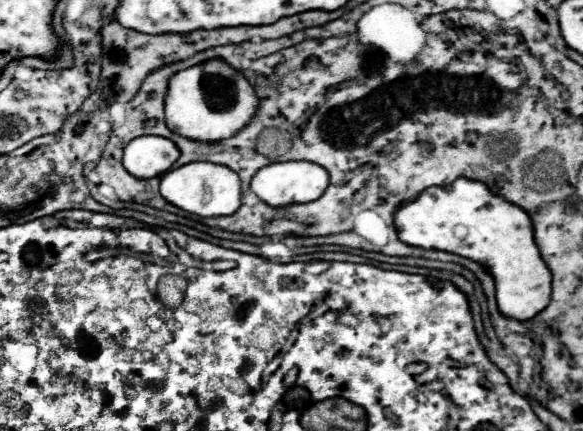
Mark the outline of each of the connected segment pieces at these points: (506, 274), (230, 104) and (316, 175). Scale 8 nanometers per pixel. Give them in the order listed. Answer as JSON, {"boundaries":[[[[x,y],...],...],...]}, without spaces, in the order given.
{"boundaries":[[[[460,177],[446,187],[428,187],[414,201],[406,201],[396,209],[394,225],[398,231],[398,239],[406,245],[448,251],[472,261],[480,261],[494,279],[498,311],[504,317],[516,321],[528,321],[550,303],[552,275],[534,243],[534,233],[528,213],[524,213],[520,207],[514,207],[512,203],[506,203],[502,197],[492,195],[484,183]]],[[[210,59],[188,69],[174,73],[168,79],[168,91],[164,99],[166,125],[188,139],[218,141],[238,133],[258,109],[258,97],[246,81],[246,77],[232,69],[224,59]]],[[[284,161],[284,163],[270,163],[262,167],[252,177],[252,191],[266,201],[268,205],[280,207],[280,205],[292,205],[292,203],[310,203],[318,199],[330,183],[330,175],[324,167],[312,163],[312,161]]]]}

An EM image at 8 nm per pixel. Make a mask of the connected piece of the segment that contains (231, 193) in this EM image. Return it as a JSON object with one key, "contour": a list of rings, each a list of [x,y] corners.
{"contour":[[[192,161],[182,167],[170,169],[162,175],[160,193],[172,205],[196,213],[200,217],[222,217],[232,215],[242,205],[242,191],[240,191],[240,177],[226,165],[210,163],[210,161]]]}

